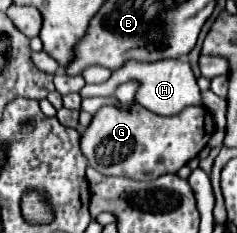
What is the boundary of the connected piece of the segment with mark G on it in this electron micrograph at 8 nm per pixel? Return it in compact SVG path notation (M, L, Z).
M131 102L129 106L103 106L93 116L89 128L81 134L81 150L93 166L103 176L127 176L133 180L153 180L161 174L175 174L181 166L185 166L191 158L199 156L199 152L207 146L215 130L215 122L211 112L205 106L189 106L175 116L159 116L151 110L145 110L139 102Z

